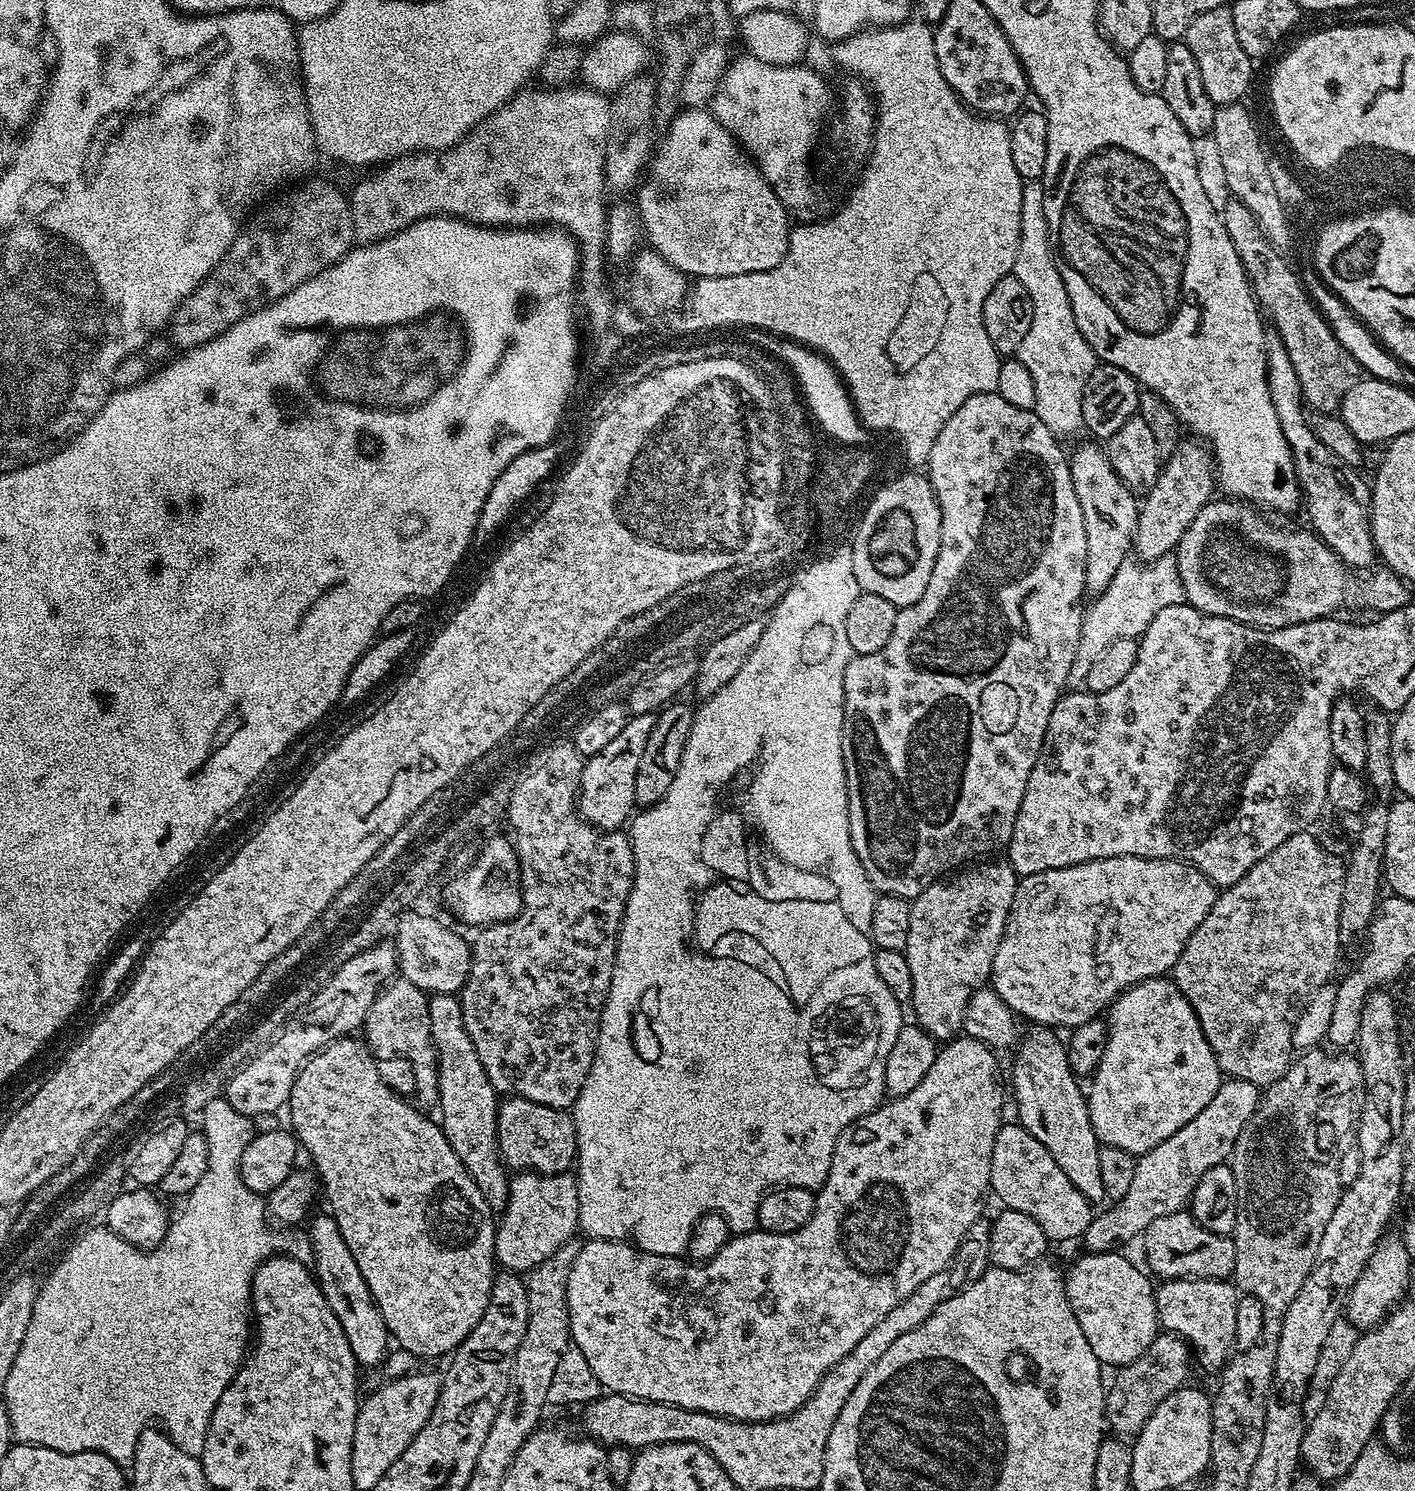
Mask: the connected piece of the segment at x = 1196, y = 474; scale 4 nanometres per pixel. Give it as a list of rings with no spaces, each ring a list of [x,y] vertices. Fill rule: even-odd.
[[[1182,438],[1174,454],[1163,461],[1154,486],[1143,493],[1139,501],[1140,513],[1132,536],[1135,555],[1144,562],[1173,555],[1182,534],[1186,534],[1190,522],[1194,522],[1197,514],[1213,499],[1217,488],[1216,465],[1207,443],[1196,438]]]

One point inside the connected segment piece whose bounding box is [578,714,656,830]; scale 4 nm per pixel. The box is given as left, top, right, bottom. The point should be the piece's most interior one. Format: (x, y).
(606, 799)

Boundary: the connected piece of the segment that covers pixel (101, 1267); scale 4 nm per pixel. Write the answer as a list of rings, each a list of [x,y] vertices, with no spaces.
[[[217,1098],[204,1107],[202,1119],[202,1131],[210,1146],[210,1166],[206,1166],[202,1182],[198,1182],[198,1186],[194,1186],[194,1190],[189,1192],[183,1201],[185,1204],[180,1217],[177,1220],[175,1217],[169,1223],[164,1241],[157,1248],[145,1250],[135,1248],[106,1226],[89,1227],[84,1230],[89,1232],[81,1231],[75,1237],[77,1240],[69,1246],[68,1253],[53,1266],[52,1273],[45,1278],[44,1284],[42,1280],[39,1285],[34,1302],[34,1314],[30,1314],[30,1326],[26,1326],[26,1338],[22,1338],[22,1350],[18,1350],[18,1358],[14,1358],[14,1366],[10,1369],[10,1378],[6,1378],[6,1386],[2,1389],[2,1407],[8,1411],[13,1437],[19,1443],[46,1446],[59,1452],[101,1452],[109,1456],[115,1464],[128,1466],[136,1456],[136,1443],[142,1430],[153,1422],[159,1422],[163,1431],[167,1432],[183,1452],[197,1458],[202,1454],[214,1406],[218,1406],[218,1398],[222,1398],[226,1386],[230,1386],[230,1382],[235,1378],[250,1344],[252,1279],[268,1257],[277,1255],[283,1249],[280,1247],[284,1244],[285,1236],[283,1231],[277,1230],[270,1223],[265,1197],[259,1192],[251,1192],[240,1177],[242,1150],[246,1150],[254,1135],[253,1117],[234,1110],[234,1106],[230,1106],[228,1100]]]

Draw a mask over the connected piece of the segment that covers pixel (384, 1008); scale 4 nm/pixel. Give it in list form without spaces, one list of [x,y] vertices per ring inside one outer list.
[[[403,978],[385,984],[374,1006],[370,1006],[370,1014],[366,1014],[362,1036],[381,1076],[398,1090],[399,1095],[405,1098],[416,1095],[415,1103],[424,1110],[437,1103],[440,1091],[436,1051],[432,1045],[428,1021],[428,996],[421,988]]]

